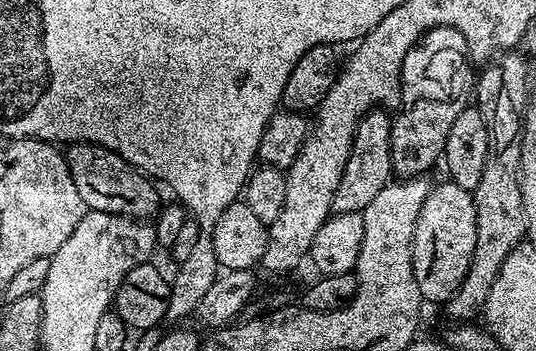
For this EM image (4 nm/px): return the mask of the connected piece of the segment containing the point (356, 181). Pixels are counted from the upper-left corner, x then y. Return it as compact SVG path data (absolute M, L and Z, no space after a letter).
M383 109L370 111L355 126L353 149L349 153L349 161L345 161L345 173L341 173L341 182L337 184L337 193L333 193L334 213L357 213L365 210L369 201L381 193L388 183L392 182L391 169L391 124L392 116Z

